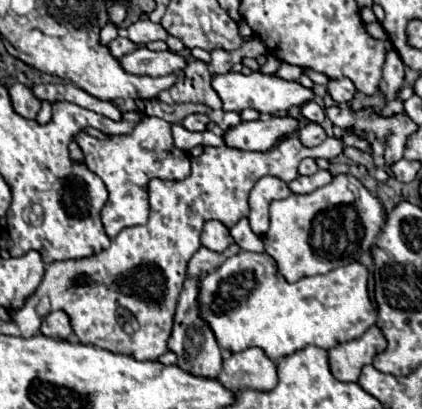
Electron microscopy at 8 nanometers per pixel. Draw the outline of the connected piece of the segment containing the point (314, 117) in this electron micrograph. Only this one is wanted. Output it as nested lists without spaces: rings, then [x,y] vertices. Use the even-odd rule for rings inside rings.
[[[309,101],[301,107],[300,114],[311,122],[320,124],[325,119],[324,109],[314,101]]]

